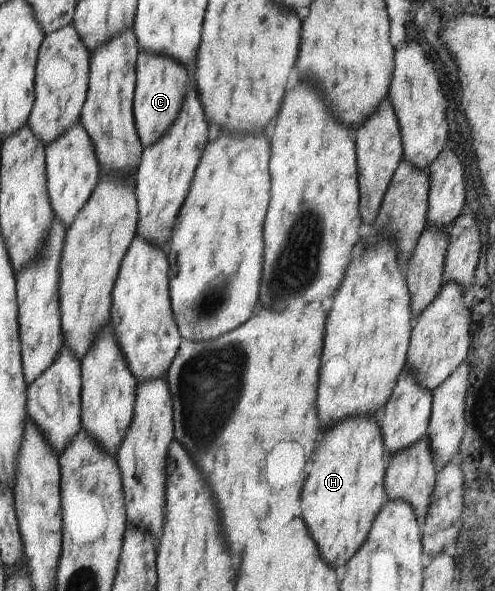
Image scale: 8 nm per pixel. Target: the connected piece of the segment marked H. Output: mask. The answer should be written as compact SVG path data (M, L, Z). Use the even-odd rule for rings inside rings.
M358 416L324 431L318 453L310 461L306 493L302 497L302 521L320 547L322 559L332 569L345 566L365 542L367 533L386 501L383 475L387 463L381 433L374 416Z

